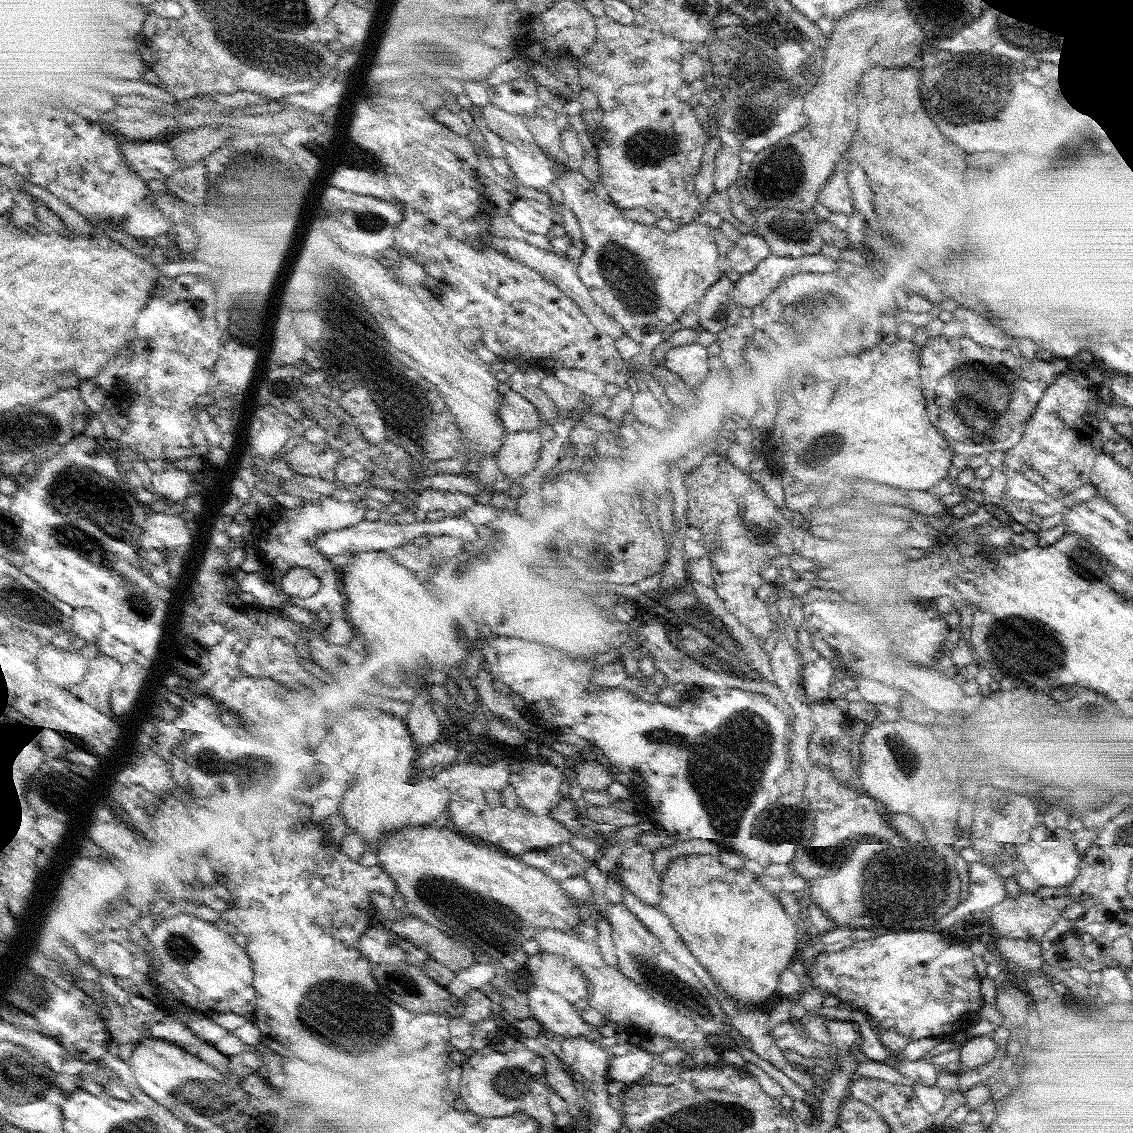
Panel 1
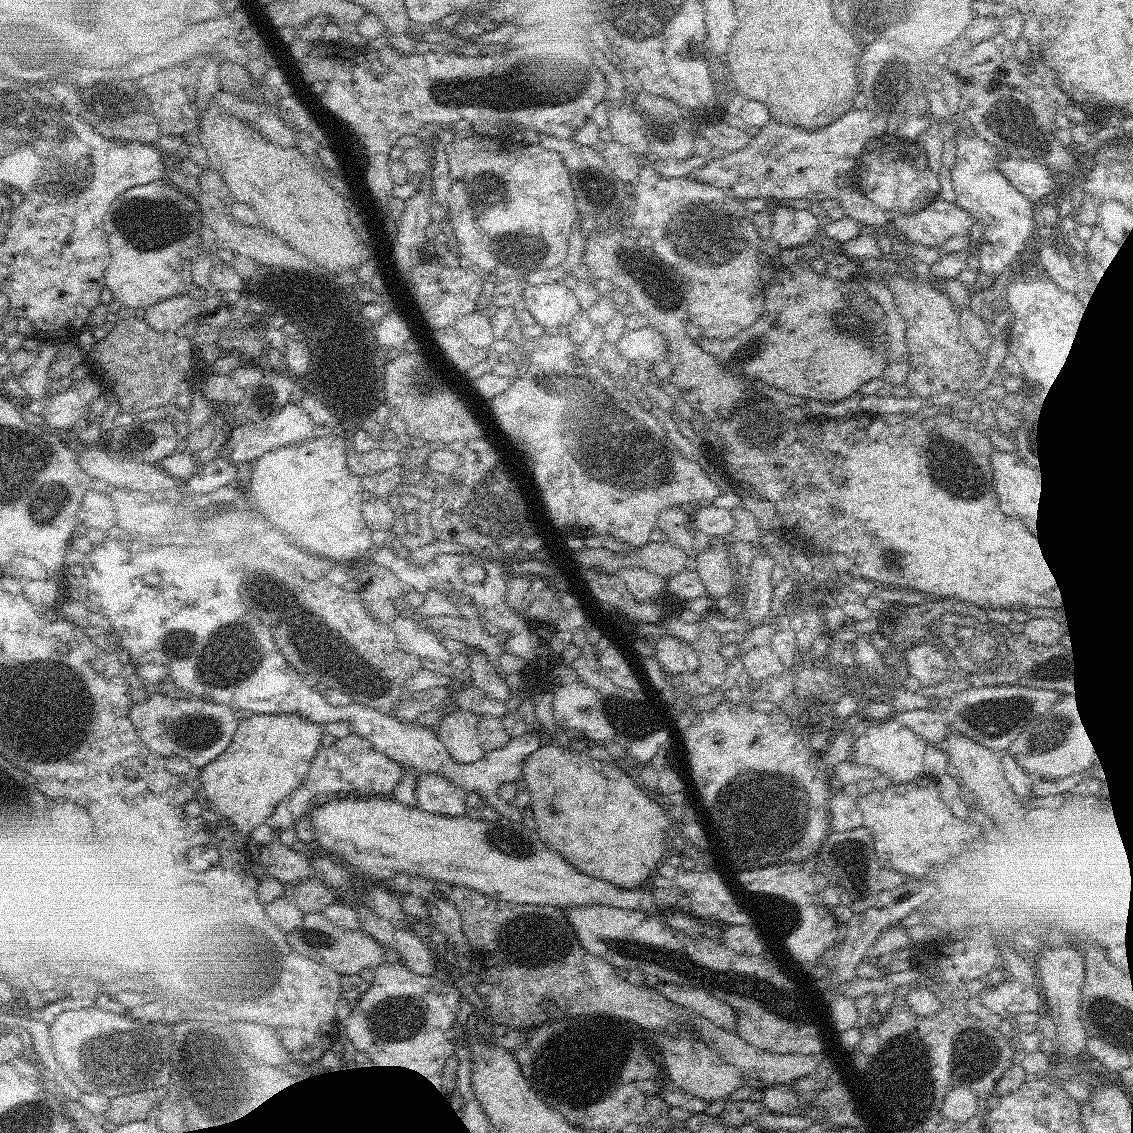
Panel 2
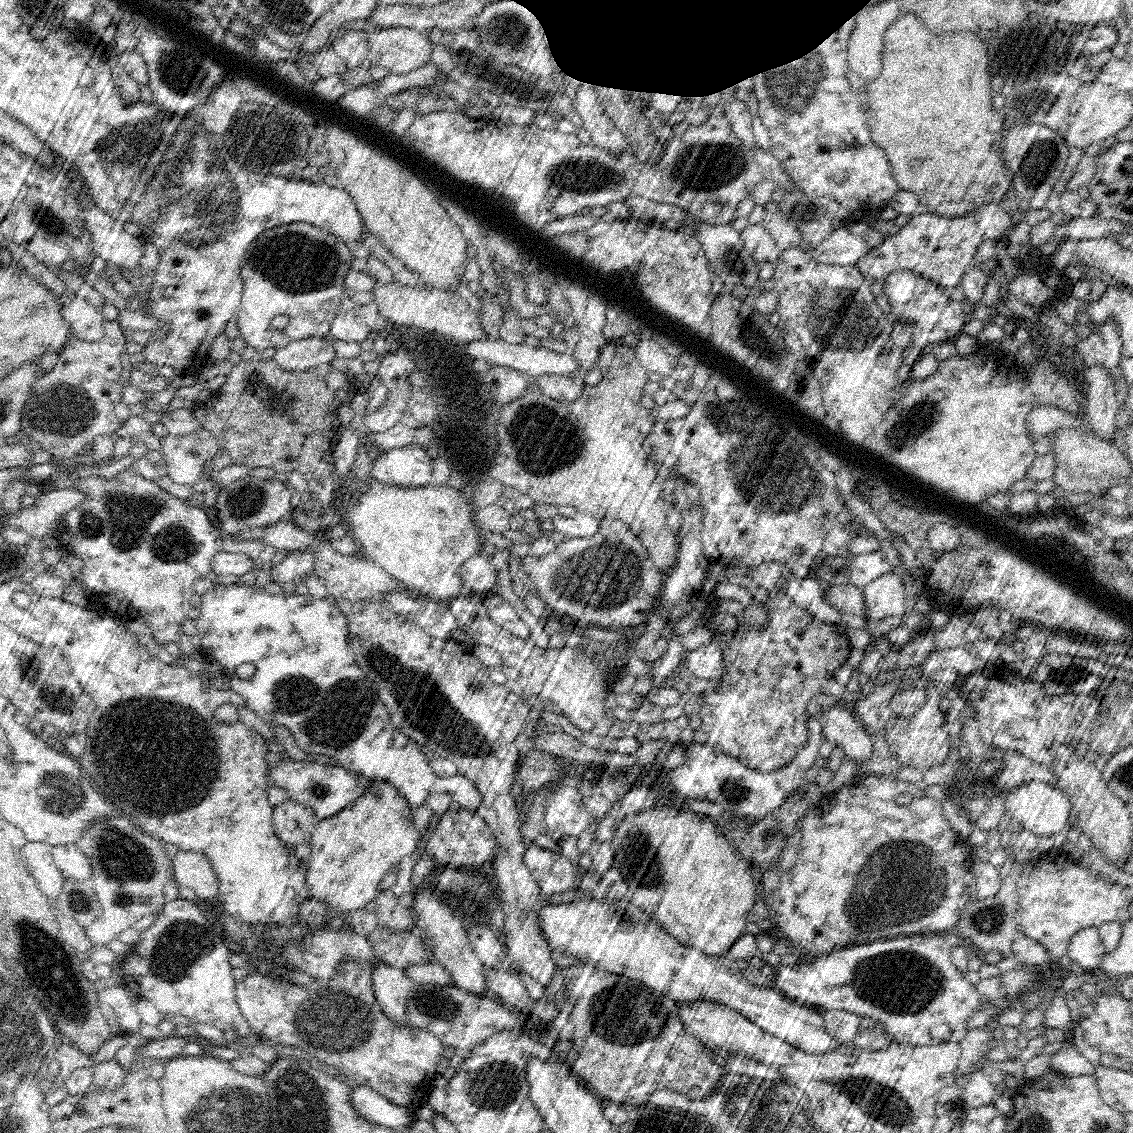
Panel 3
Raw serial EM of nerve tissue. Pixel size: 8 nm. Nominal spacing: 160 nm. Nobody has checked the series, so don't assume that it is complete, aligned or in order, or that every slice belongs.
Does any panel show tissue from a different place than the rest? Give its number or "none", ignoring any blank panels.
none

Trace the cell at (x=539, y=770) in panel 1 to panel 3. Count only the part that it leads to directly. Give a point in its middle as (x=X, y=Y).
(x=565, y=812)

